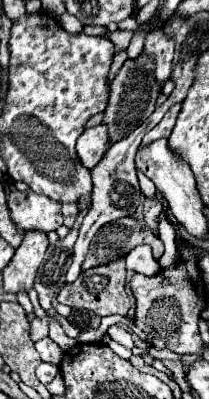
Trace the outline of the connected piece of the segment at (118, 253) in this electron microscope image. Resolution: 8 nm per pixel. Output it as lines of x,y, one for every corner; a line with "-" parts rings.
120,218
114,220
98,230
98,234
92,238
90,250
82,262
82,270
108,264
112,260
118,260
126,256
134,246
138,244
150,244
154,260
158,260
164,252
162,240
158,240
150,228
140,228
136,218

